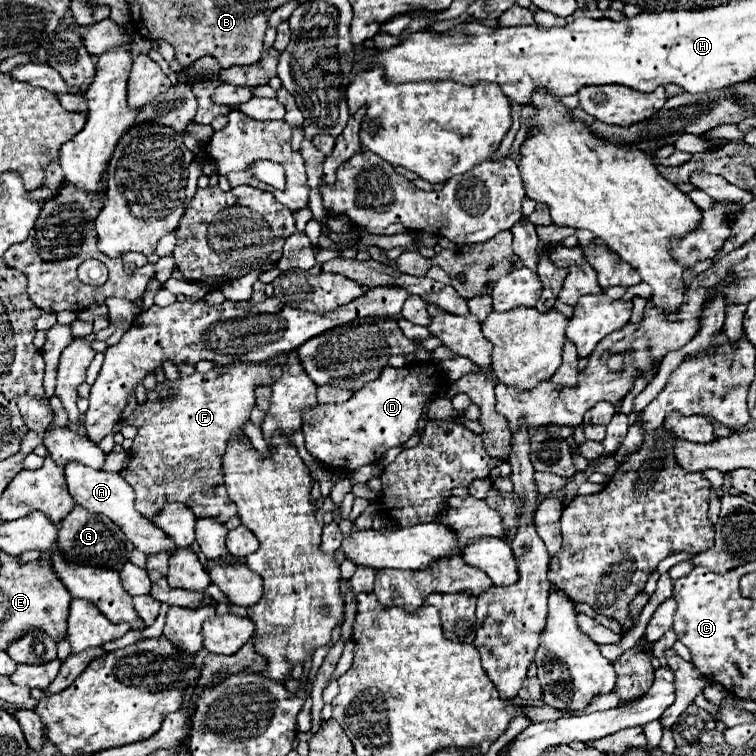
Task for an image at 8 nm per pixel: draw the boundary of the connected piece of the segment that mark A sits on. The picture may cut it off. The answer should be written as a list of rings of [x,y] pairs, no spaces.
[[[67,464],[65,480],[67,480],[67,486],[69,486],[69,494],[73,496],[73,500],[79,506],[89,510],[91,514],[105,514],[107,518],[111,518],[125,532],[125,536],[135,544],[135,548],[139,548],[141,552],[157,554],[157,552],[165,550],[165,552],[173,554],[177,550],[171,536],[167,536],[161,528],[151,524],[149,518],[135,512],[135,492],[125,482],[125,478],[121,474],[105,472],[105,470],[91,470],[83,464],[81,466],[79,464]]]

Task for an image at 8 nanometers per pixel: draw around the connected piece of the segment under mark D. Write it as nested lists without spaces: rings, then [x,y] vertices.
[[[433,366],[419,368],[391,368],[355,392],[347,402],[339,406],[315,406],[307,408],[307,420],[303,422],[305,448],[313,458],[331,468],[355,470],[365,464],[377,462],[385,450],[403,446],[415,432],[423,408],[435,400],[441,392],[441,378]]]

